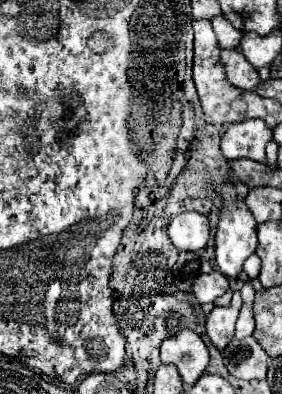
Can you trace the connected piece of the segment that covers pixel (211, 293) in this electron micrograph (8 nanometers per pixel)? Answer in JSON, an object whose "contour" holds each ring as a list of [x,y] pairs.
{"contour":[[[214,270],[210,274],[202,274],[194,280],[194,296],[198,298],[200,304],[206,304],[206,302],[214,302],[216,298],[220,298],[224,292],[228,290],[228,278]]]}

